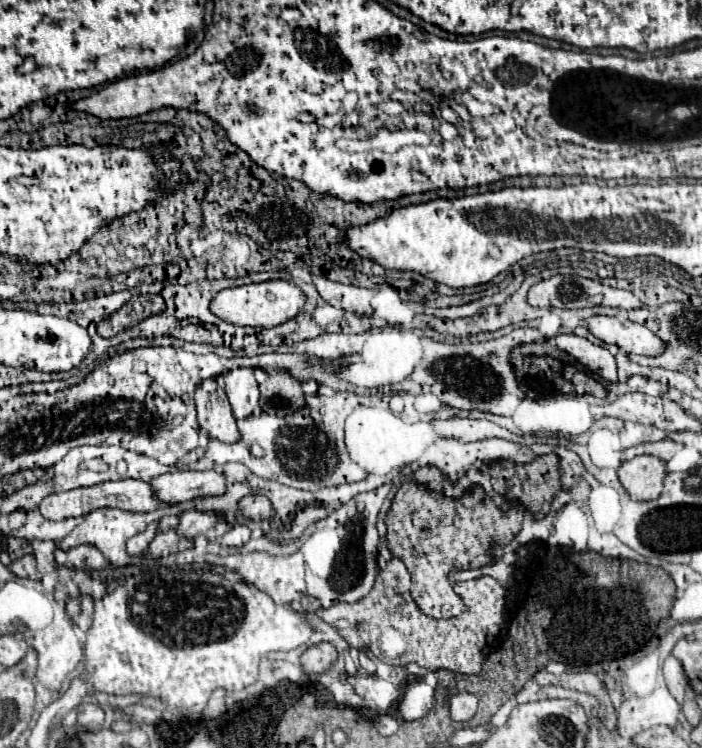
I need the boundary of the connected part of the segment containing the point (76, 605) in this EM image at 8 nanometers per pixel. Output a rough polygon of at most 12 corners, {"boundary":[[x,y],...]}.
{"boundary":[[93,597],[67,599],[67,613],[81,631],[93,621]]}

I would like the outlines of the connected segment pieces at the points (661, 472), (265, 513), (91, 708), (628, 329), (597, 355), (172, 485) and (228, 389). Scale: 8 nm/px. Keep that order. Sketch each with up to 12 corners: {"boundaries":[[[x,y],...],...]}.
{"boundaries":[[[639,455],[619,467],[631,499],[663,493],[665,461]],[[251,495],[239,503],[243,515],[269,519],[273,515],[265,495]],[[81,703],[77,721],[97,731],[105,711],[97,703]],[[593,315],[589,333],[627,353],[661,353],[661,339],[629,319]],[[557,335],[557,349],[605,381],[617,381],[615,357],[577,335]],[[171,471],[149,481],[163,503],[223,495],[217,471]],[[245,367],[223,375],[237,419],[257,409],[259,387]]]}

